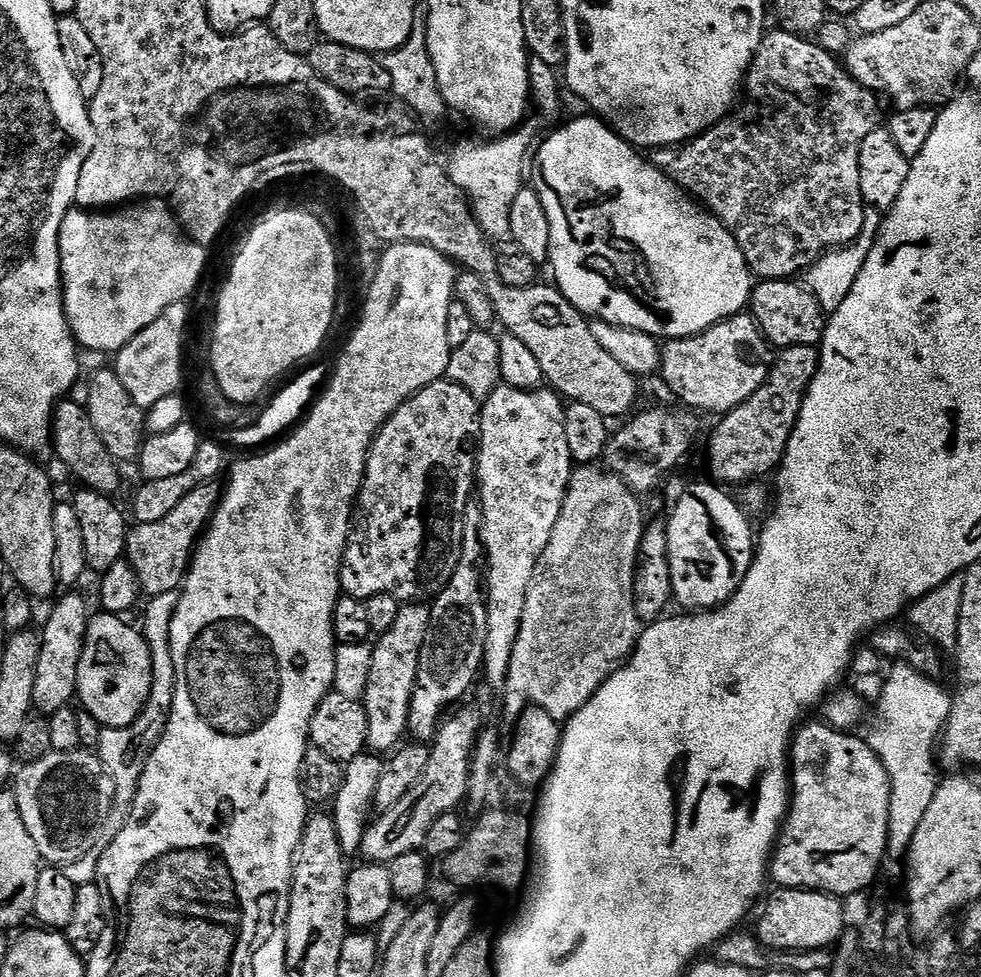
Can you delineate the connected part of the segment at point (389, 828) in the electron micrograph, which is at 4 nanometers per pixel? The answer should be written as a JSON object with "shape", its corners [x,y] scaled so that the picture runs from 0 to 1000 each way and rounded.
{"shape":[[[468,725],[450,740],[443,757],[439,758],[438,780],[434,780],[430,796],[426,796],[424,803],[414,813],[414,817],[410,817],[410,821],[406,821],[406,825],[397,831],[386,832],[382,836],[384,839],[372,850],[367,860],[367,872],[372,881],[398,886],[402,878],[410,878],[410,874],[429,871],[434,854],[438,854],[438,845],[442,845],[451,833],[464,831],[470,826],[469,822],[474,822],[481,770],[489,755],[491,742],[487,726]]]}

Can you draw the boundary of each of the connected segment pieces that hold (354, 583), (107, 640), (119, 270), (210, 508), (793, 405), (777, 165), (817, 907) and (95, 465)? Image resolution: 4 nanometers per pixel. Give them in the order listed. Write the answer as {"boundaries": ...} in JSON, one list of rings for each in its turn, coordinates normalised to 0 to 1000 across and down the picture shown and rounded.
{"boundaries":[[[[456,387],[443,389],[428,401],[424,401],[414,409],[400,427],[392,430],[379,449],[379,460],[375,462],[375,472],[371,482],[371,492],[367,498],[365,519],[361,524],[361,535],[355,547],[355,561],[351,565],[351,580],[347,583],[347,600],[352,610],[360,610],[366,614],[376,614],[381,608],[398,608],[409,616],[428,616],[449,605],[467,579],[471,567],[471,542],[473,541],[473,524],[477,521],[479,509],[483,504],[485,489],[485,461],[489,449],[489,414],[471,394]]],[[[95,629],[90,636],[84,673],[80,678],[77,706],[85,728],[107,745],[127,745],[151,722],[154,704],[153,665],[146,650],[121,629]]],[[[147,203],[142,207],[119,212],[117,215],[70,215],[66,217],[65,226],[61,229],[61,290],[65,302],[65,320],[78,353],[83,357],[91,356],[94,360],[111,360],[111,362],[117,362],[128,355],[141,341],[149,338],[149,334],[153,334],[170,315],[193,306],[191,303],[203,293],[204,286],[208,282],[208,269],[212,266],[208,258],[211,258],[209,251],[200,249],[195,242],[189,238],[183,232],[179,218],[165,205]]],[[[215,491],[206,497],[198,497],[198,502],[194,502],[194,506],[190,506],[190,510],[186,510],[186,514],[181,514],[173,526],[169,526],[169,530],[148,536],[136,535],[131,539],[128,574],[140,590],[142,605],[148,611],[173,608],[187,599],[197,564],[211,541],[225,507],[225,496]]],[[[805,354],[794,357],[783,380],[782,391],[760,411],[733,427],[734,435],[722,450],[722,479],[726,482],[727,492],[738,497],[757,497],[794,480],[811,438],[815,414],[835,374],[835,355]]],[[[787,31],[775,42],[773,51],[758,76],[756,101],[753,105],[741,118],[735,120],[730,127],[719,132],[705,143],[700,143],[697,147],[691,147],[684,151],[668,153],[664,157],[663,164],[669,169],[672,176],[680,178],[691,191],[697,193],[700,200],[708,203],[726,220],[731,221],[736,227],[736,231],[740,231],[740,235],[744,235],[748,248],[752,248],[752,252],[760,264],[768,284],[775,287],[805,287],[814,284],[815,277],[817,281],[821,276],[827,274],[840,259],[861,254],[863,250],[870,250],[873,247],[875,240],[879,240],[883,210],[879,203],[875,158],[883,137],[898,130],[899,119],[897,123],[896,105],[898,106],[898,103],[893,95],[876,86],[849,54],[838,51],[827,40],[811,37],[807,33]]],[[[796,909],[783,921],[770,957],[780,970],[788,974],[821,974],[835,970],[847,971],[862,953],[861,922],[845,913],[831,913],[825,909]]],[[[66,407],[53,421],[52,462],[83,491],[87,501],[107,506],[118,506],[122,499],[123,476],[112,465],[108,452],[100,448],[100,440],[96,440],[96,432],[92,432],[92,424],[85,412],[74,407]]]]}

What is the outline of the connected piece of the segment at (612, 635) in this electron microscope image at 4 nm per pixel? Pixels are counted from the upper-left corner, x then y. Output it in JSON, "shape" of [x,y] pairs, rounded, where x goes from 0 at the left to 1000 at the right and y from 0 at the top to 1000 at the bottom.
{"shape":[[[591,477],[584,482],[579,494],[579,505],[575,508],[575,517],[569,526],[569,534],[565,534],[565,542],[561,547],[561,555],[557,555],[557,563],[552,563],[552,571],[548,571],[548,579],[542,589],[542,595],[536,608],[536,624],[532,628],[530,648],[524,657],[524,669],[520,673],[518,683],[518,698],[514,712],[514,729],[519,735],[525,735],[541,723],[557,727],[565,736],[578,739],[583,736],[584,731],[593,727],[597,719],[615,700],[624,693],[625,688],[639,677],[640,672],[648,663],[654,646],[653,636],[648,629],[648,617],[644,608],[644,598],[648,594],[648,579],[652,566],[652,552],[659,539],[656,524],[652,521],[653,509],[644,501],[636,496],[636,492],[626,483],[617,481],[612,477]]]}

